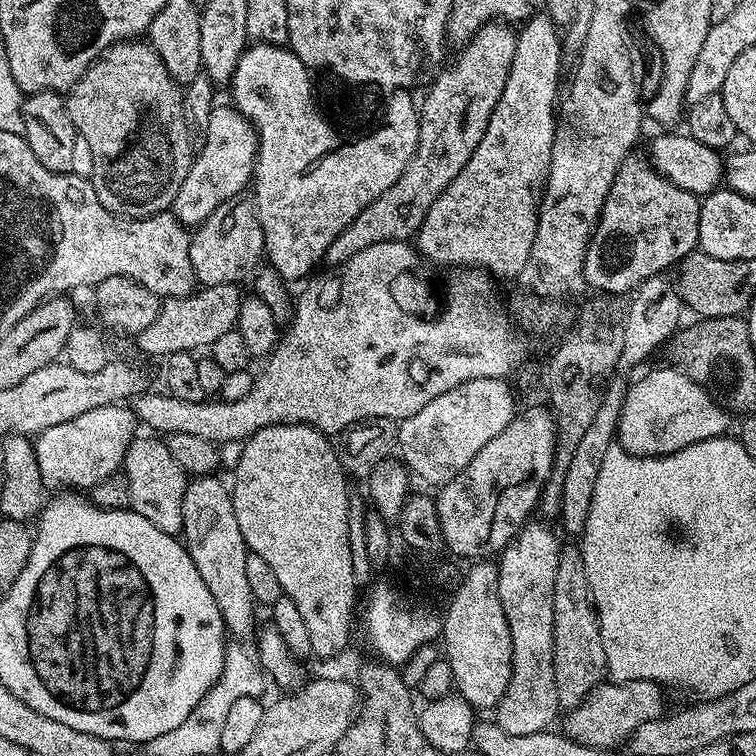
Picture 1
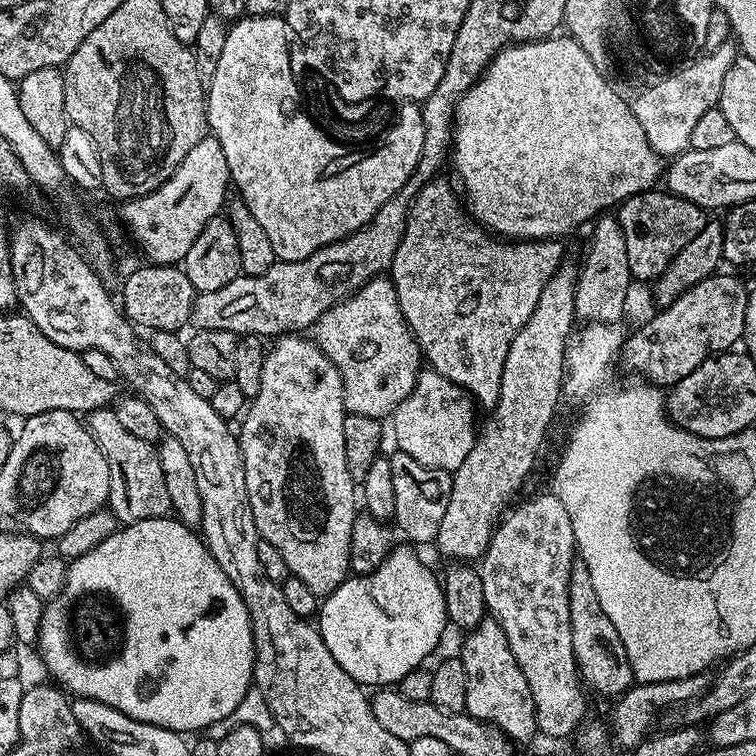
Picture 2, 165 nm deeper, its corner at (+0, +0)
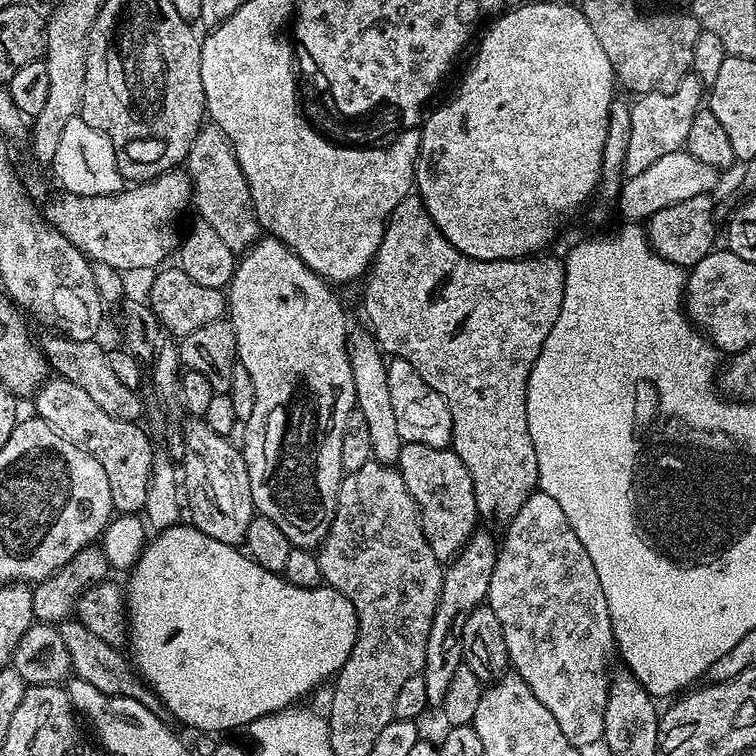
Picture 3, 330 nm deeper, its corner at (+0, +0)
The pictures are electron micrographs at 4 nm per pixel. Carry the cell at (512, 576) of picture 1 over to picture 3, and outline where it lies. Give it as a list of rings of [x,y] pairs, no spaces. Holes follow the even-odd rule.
[[[537,490],[530,498],[526,498],[526,502],[522,502],[522,510],[518,510],[518,514],[506,526],[506,532],[508,534],[504,540],[502,538],[496,554],[494,574],[490,574],[487,607],[494,610],[494,615],[497,616],[498,622],[502,626],[502,634],[506,634],[508,662],[514,669],[515,675],[522,677],[526,686],[530,686],[530,690],[534,690],[534,698],[538,698],[538,702],[542,702],[542,706],[546,706],[546,710],[550,710],[550,714],[554,714],[554,719],[562,729],[562,734],[566,734],[568,741],[578,749],[587,750],[591,744],[599,745],[602,740],[603,719],[610,685],[608,659],[617,651],[612,619],[608,609],[608,593],[602,590],[602,582],[598,582],[598,573],[594,571],[594,562],[590,562],[590,554],[586,554],[586,546],[582,546],[582,542],[578,542],[578,534],[574,534],[570,522],[566,522],[566,514],[562,514],[562,506],[558,506],[558,502],[554,502],[554,498],[550,498],[550,494]]]

